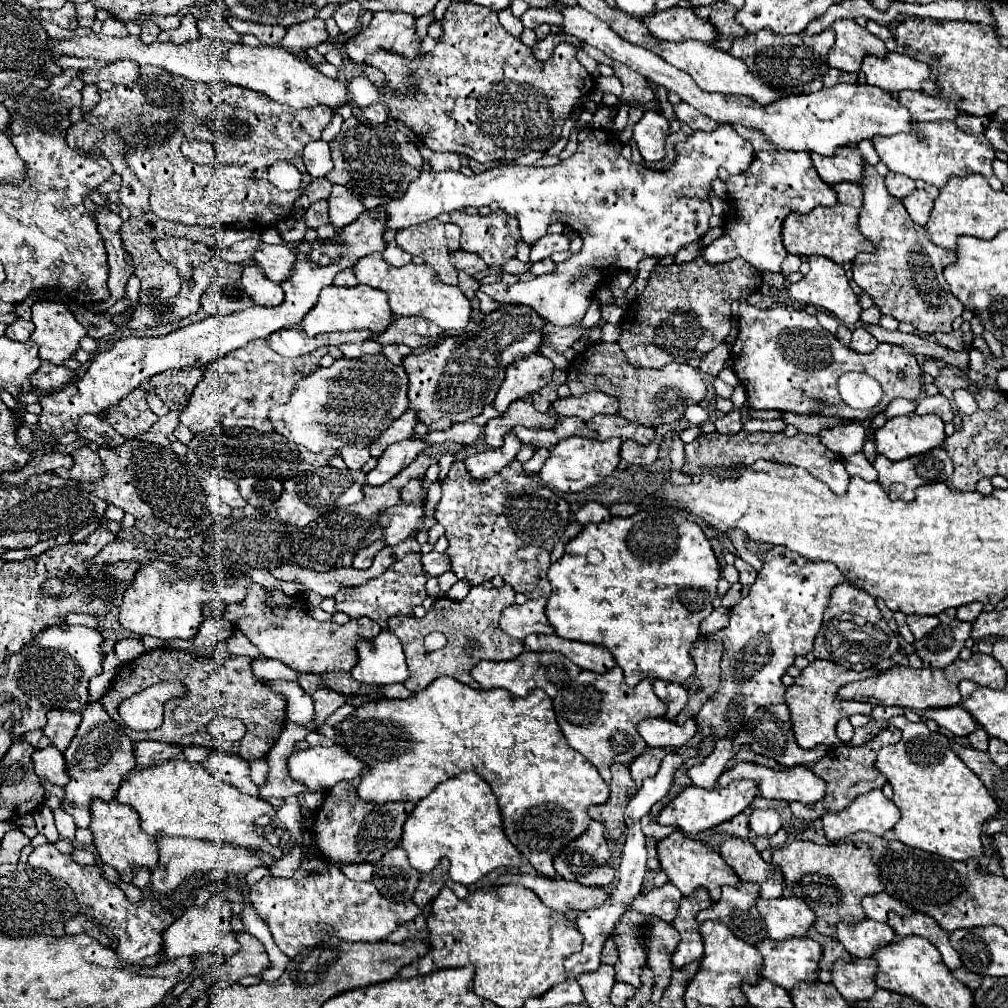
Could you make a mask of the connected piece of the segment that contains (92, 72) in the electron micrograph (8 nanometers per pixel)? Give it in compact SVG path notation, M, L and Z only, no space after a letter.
M116 61L102 69L86 69L78 75L84 83L98 83L98 81L110 81L110 83L132 83L140 77L138 65L134 61Z

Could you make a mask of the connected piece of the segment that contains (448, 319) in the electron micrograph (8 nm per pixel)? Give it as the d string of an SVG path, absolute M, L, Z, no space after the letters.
M372 253L362 257L354 267L352 267L356 279L362 285L370 285L370 287L378 287L380 291L384 291L388 295L388 303L394 315L418 315L424 317L432 323L436 323L440 329L444 331L460 331L468 325L470 321L470 301L460 293L458 287L454 285L446 285L442 281L438 281L434 269L430 269L430 265L422 263L422 265L406 265L406 267L392 267L384 261L384 257L380 253Z

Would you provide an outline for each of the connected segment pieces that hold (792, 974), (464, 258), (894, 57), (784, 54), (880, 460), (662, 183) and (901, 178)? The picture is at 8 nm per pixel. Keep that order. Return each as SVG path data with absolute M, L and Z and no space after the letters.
M790 937L786 941L766 939L756 947L762 955L760 975L786 991L790 991L798 981L816 981L818 961L822 949L816 941L808 937Z
M462 249L452 252L452 263L457 269L463 270L469 275L487 269L487 265L481 257L475 253L462 251Z
M888 53L882 59L866 55L862 61L862 71L868 85L896 93L902 89L920 89L920 83L930 75L926 63L900 53Z
M770 29L746 35L732 43L730 53L736 59L742 59L750 73L754 73L758 79L766 81L770 87L782 91L782 95L802 95L822 89L822 77L828 71L826 65L826 53L834 45L834 31L826 29L824 33L818 33L814 37L798 35L776 35L770 33Z
M938 447L902 461L890 461L884 455L878 455L874 469L878 471L878 483L890 499L912 501L916 487L946 481L954 471L954 463L950 455Z
M722 123L712 131L694 131L686 141L676 143L678 159L668 171L642 169L642 179L640 165L626 161L620 151L622 143L614 131L586 127L578 133L578 151L554 167L502 165L472 175L450 169L440 173L422 171L400 199L384 205L386 231L414 227L444 211L452 213L454 209L464 209L468 205L482 207L492 201L518 219L524 241L538 241L544 237L550 223L560 221L570 225L584 241L578 257L560 263L550 275L518 281L516 285L494 281L482 285L480 291L502 305L530 305L552 325L576 325L590 307L594 295L592 282L600 282L605 271L636 273L642 259L674 257L686 243L700 241L708 231L708 219L712 215L708 203L708 191L712 189L710 181L718 177L720 167L726 167L728 173L744 173L754 159L754 147L728 123Z
M888 171L888 175L886 175L886 187L898 199L904 199L906 195L910 195L916 189L914 181L910 177L894 173L894 171Z

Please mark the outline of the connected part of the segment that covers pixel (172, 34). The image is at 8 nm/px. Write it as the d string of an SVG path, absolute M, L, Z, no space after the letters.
M186 15L186 17L182 17L180 27L168 29L168 31L160 31L158 41L170 41L174 45L182 45L182 43L194 41L198 37L200 37L200 33L198 33L198 27L196 27L196 19L192 15Z

